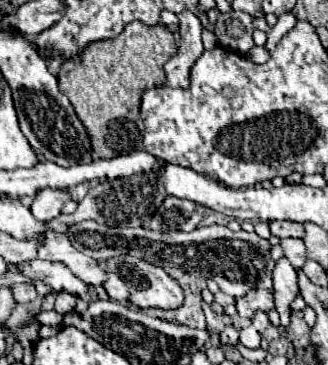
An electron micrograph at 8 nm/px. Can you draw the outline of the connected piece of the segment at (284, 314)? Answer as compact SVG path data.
M287 258L277 260L277 266L273 270L273 286L275 286L275 310L281 316L281 326L287 328L289 326L289 314L291 314L289 306L295 300L295 296L299 294L297 272L289 264Z

